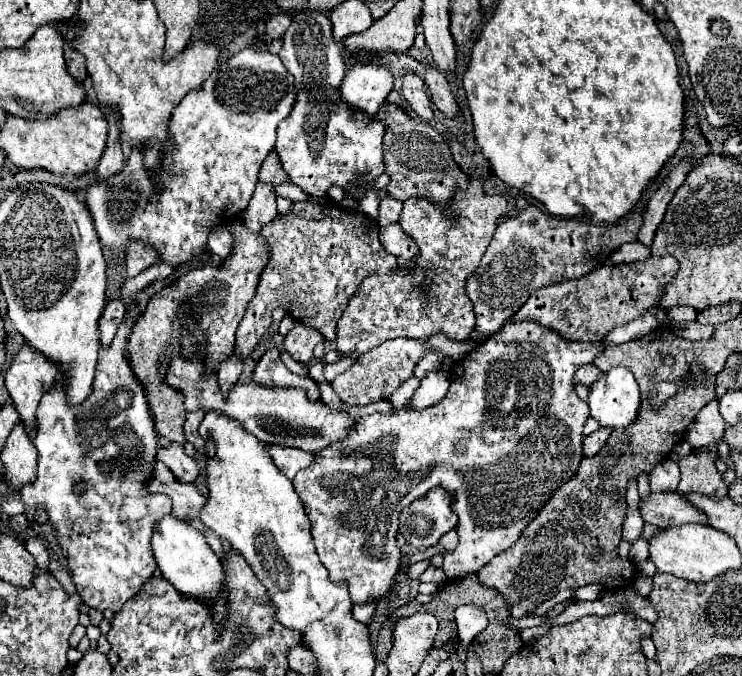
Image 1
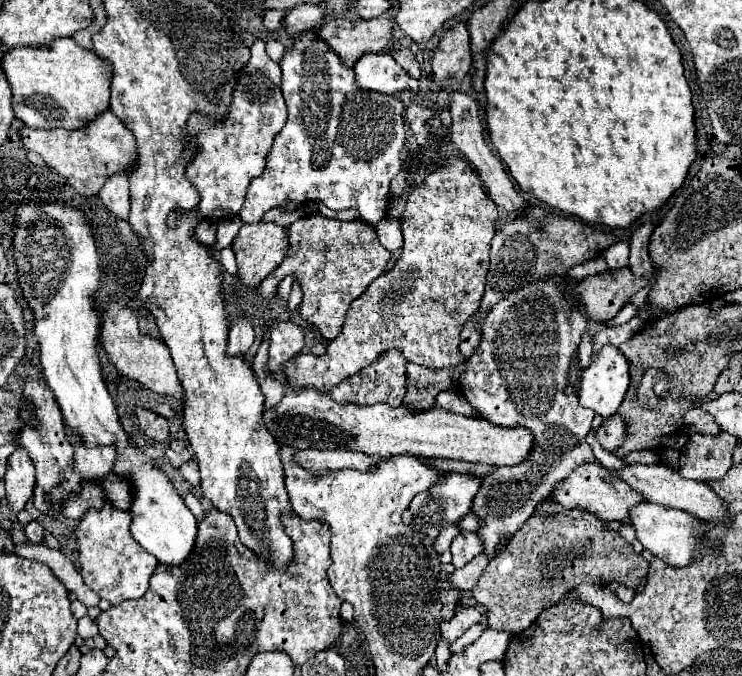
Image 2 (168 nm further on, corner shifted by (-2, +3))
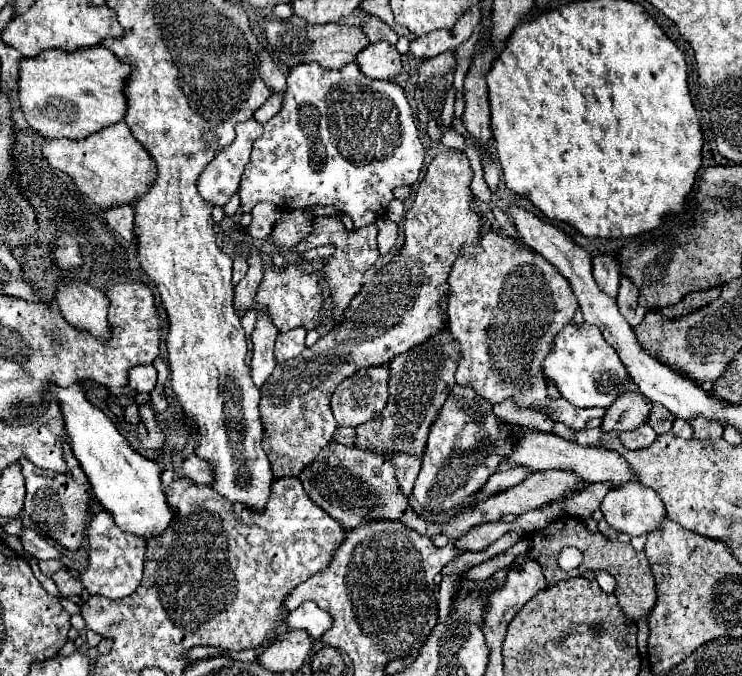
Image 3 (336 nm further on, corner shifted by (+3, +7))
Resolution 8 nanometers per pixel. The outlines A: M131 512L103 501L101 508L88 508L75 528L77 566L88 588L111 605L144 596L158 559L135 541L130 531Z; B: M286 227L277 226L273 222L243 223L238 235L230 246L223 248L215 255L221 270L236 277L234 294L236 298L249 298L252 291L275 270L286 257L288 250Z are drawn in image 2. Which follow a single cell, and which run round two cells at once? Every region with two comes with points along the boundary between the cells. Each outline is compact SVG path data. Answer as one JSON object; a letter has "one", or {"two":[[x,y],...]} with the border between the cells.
{"A":"one","B":{"two":[[230,246],[235,255],[236,276]]}}

